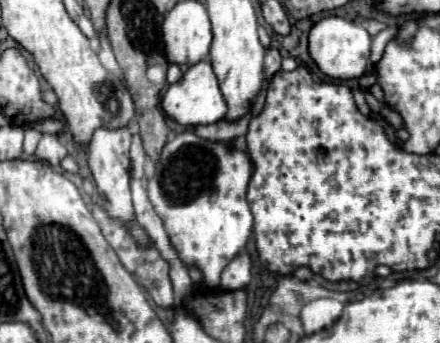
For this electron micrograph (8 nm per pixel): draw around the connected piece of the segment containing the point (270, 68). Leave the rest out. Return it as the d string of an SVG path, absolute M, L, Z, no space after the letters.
M268 49L266 51L266 59L264 59L264 73L266 73L266 77L270 79L278 69L280 69L280 61L282 61L282 57L280 57L280 53L278 53L278 49Z

